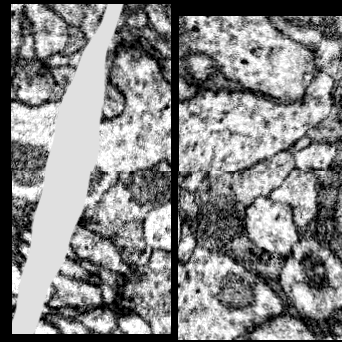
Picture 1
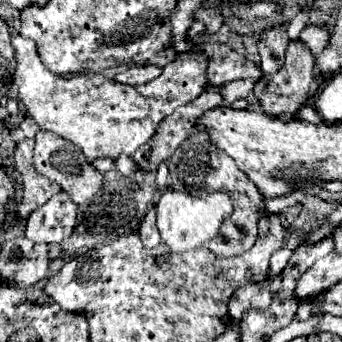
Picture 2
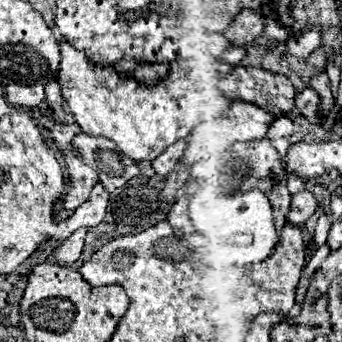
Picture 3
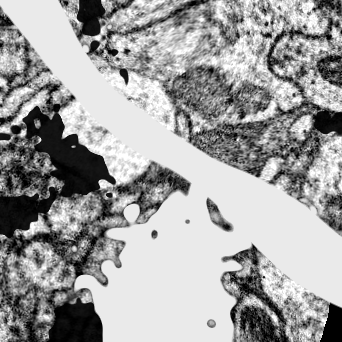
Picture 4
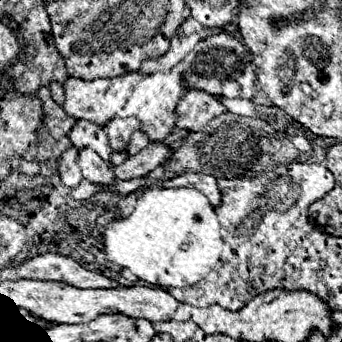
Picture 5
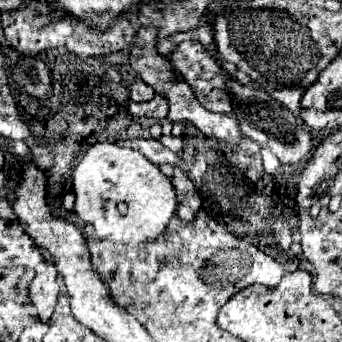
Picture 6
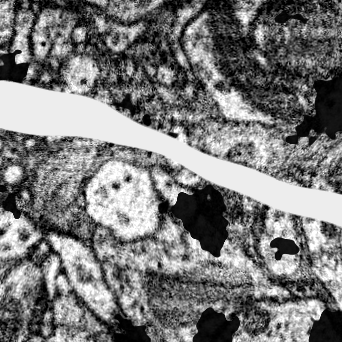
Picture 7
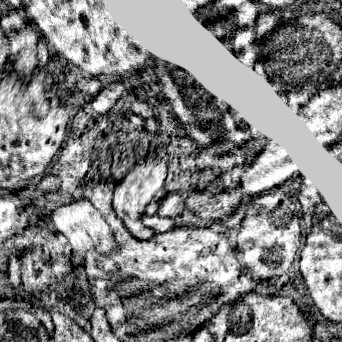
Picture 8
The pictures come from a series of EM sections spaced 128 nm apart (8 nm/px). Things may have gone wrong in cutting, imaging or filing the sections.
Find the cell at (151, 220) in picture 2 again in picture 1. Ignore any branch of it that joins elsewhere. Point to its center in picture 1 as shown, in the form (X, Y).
(187, 244)

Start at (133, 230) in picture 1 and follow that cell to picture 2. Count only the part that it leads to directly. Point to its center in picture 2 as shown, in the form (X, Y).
(198, 166)

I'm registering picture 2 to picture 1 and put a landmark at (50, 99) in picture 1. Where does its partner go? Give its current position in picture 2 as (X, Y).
(258, 106)

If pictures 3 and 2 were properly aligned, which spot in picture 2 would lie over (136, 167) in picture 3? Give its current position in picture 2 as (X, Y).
(108, 162)

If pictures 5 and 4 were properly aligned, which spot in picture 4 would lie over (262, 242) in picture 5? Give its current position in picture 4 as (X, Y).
(211, 56)

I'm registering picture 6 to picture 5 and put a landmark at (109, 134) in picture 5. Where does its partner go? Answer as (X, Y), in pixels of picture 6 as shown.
(177, 97)

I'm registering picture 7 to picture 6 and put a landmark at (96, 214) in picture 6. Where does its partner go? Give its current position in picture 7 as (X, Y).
(105, 225)

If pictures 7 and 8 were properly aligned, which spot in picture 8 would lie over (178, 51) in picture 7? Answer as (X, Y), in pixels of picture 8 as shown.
(147, 93)

